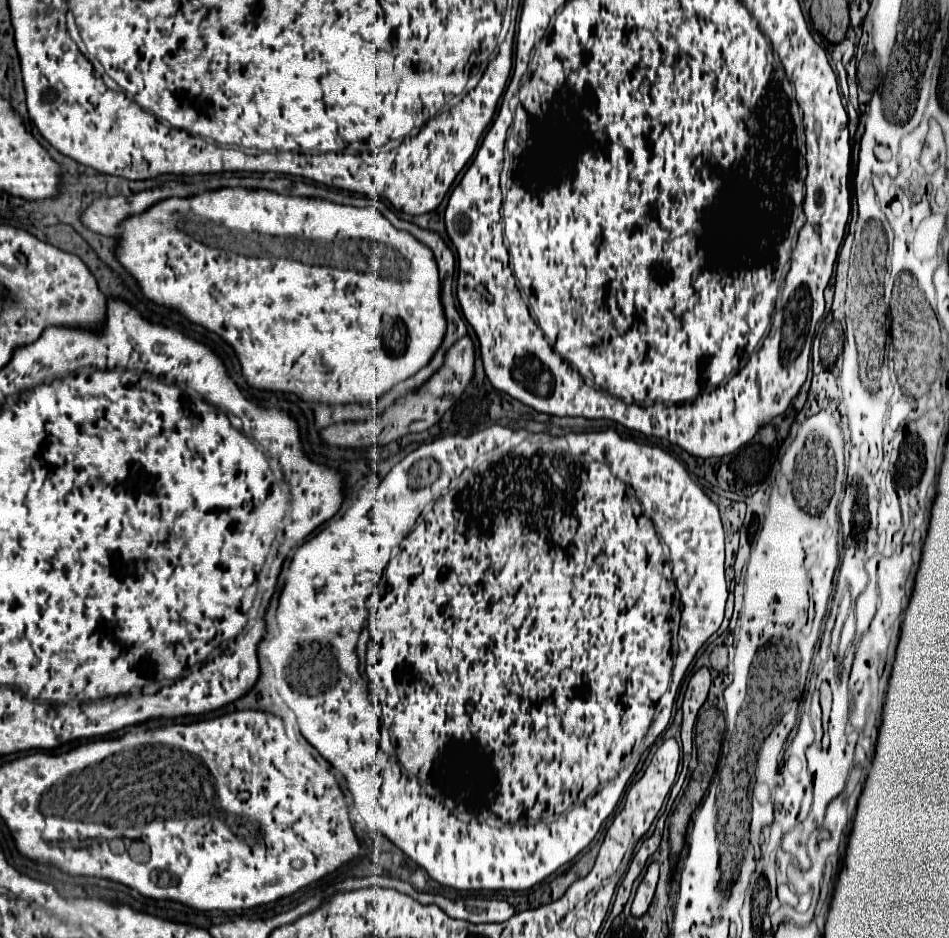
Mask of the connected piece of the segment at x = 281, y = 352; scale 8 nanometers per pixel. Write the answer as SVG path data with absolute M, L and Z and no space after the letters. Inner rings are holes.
M225 188L217 192L199 194L195 198L185 200L163 200L151 210L129 218L121 226L121 238L117 244L115 256L123 266L139 280L143 294L149 300L155 300L157 304L169 304L171 306L171 294L179 294L179 288L185 288L185 292L179 294L179 310L185 314L191 322L203 324L211 332L217 332L223 336L237 352L237 358L243 368L245 380L261 390L285 390L295 392L303 400L311 402L329 402L329 404L349 404L349 402L373 402L379 394L387 392L393 384L413 376L417 370L421 370L435 350L439 348L443 340L445 330L445 314L443 306L439 302L441 282L437 274L437 264L425 246L411 238L411 234L395 230L387 218L383 218L373 206L369 208L353 208L353 206L341 206L319 198L291 198L281 194L267 194L259 190L243 190L243 188Z

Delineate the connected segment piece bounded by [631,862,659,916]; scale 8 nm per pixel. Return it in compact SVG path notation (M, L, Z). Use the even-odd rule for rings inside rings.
M653 862L643 878L643 882L639 884L637 888L637 894L635 894L635 900L633 900L633 906L631 906L631 912L633 916L643 916L653 900L653 892L655 892L655 884L657 884L657 878L659 878L659 868L657 868L657 862Z

